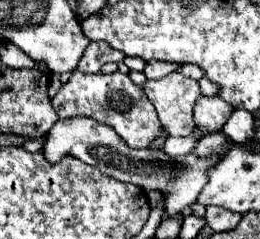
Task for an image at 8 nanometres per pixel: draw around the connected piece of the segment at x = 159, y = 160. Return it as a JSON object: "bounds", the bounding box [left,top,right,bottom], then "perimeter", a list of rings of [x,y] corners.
{"bounds":[43,118,235,216],"perimeter":[[[67,118],[67,120],[57,120],[55,126],[47,132],[43,154],[49,162],[59,162],[65,154],[71,154],[83,160],[85,164],[99,168],[103,174],[115,180],[135,184],[143,188],[145,192],[151,192],[151,190],[161,192],[165,196],[165,208],[173,216],[175,212],[195,204],[195,200],[199,198],[199,192],[203,190],[203,184],[207,184],[207,168],[211,164],[217,164],[233,146],[235,142],[227,142],[221,150],[215,150],[207,156],[197,156],[195,152],[189,152],[185,156],[171,158],[169,154],[163,152],[163,148],[159,150],[127,148],[127,144],[123,144],[123,138],[119,134],[115,134],[109,126],[99,124],[95,120]]]}

